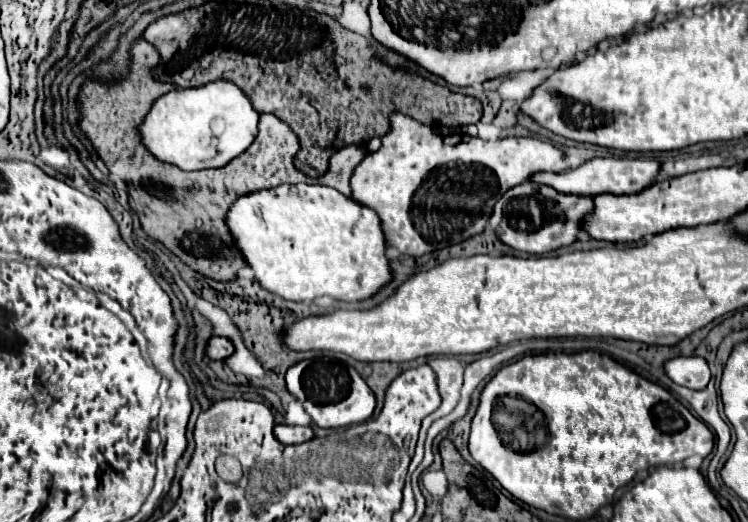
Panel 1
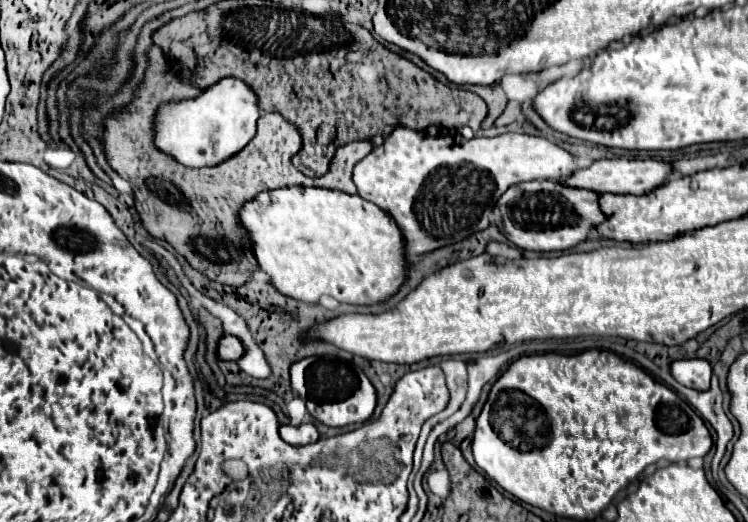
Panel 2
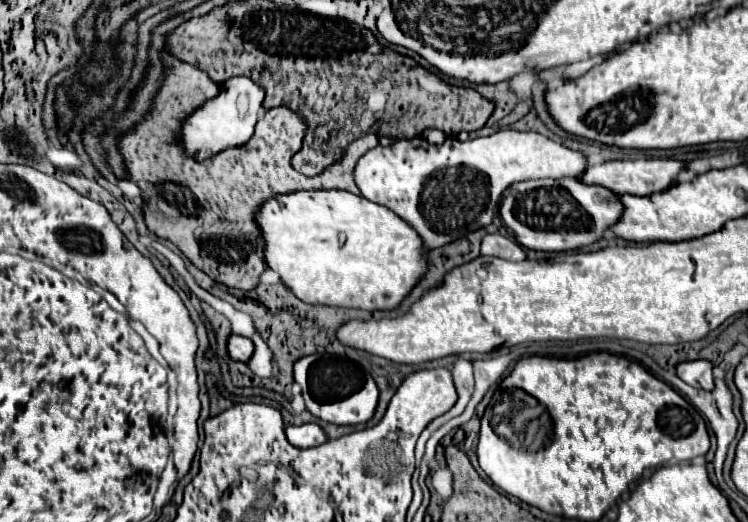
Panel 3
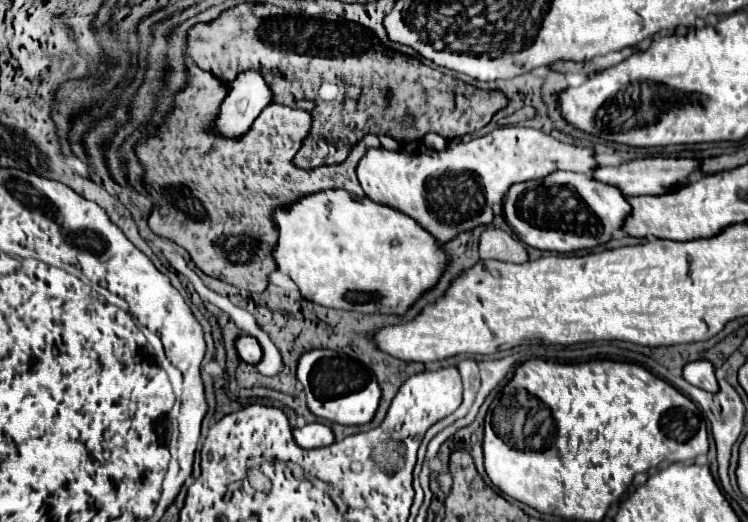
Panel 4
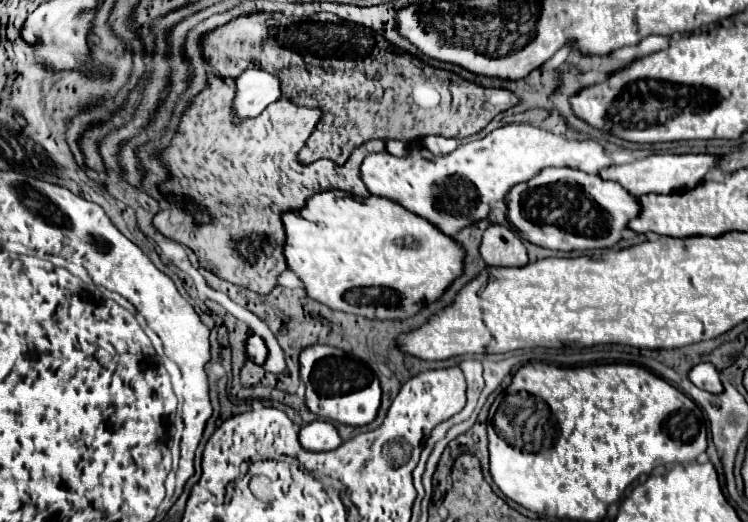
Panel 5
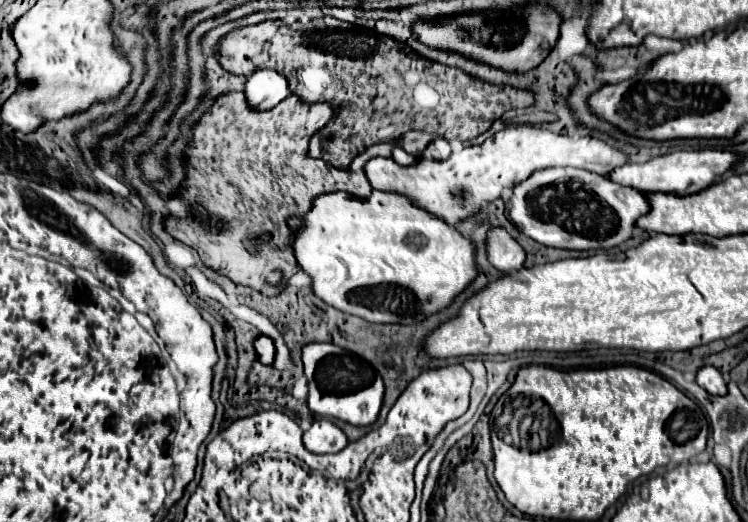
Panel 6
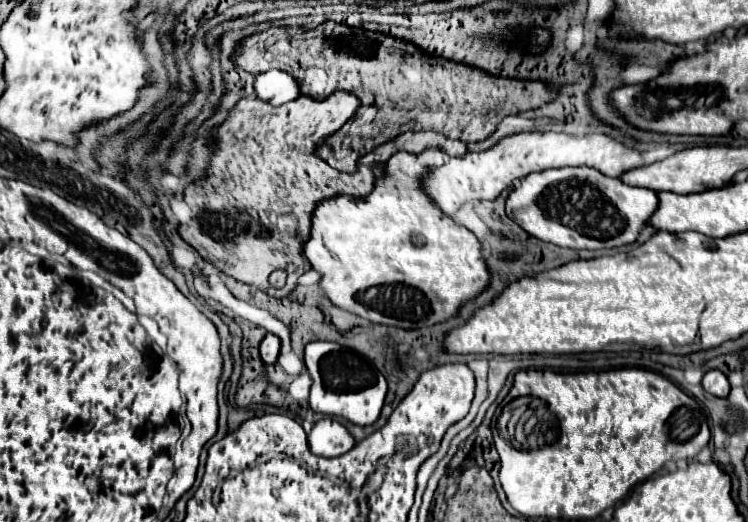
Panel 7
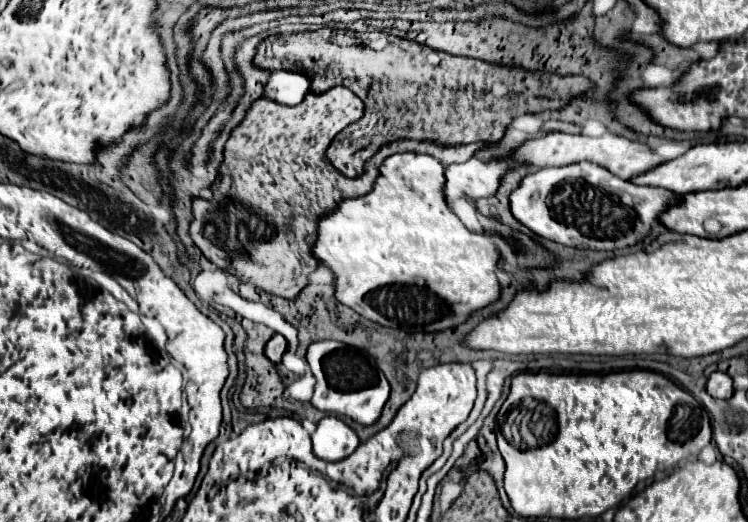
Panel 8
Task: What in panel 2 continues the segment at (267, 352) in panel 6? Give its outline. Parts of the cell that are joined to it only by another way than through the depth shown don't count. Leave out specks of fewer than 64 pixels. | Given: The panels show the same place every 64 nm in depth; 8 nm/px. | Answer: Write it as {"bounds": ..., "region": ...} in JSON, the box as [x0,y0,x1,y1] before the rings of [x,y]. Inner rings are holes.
{"bounds":[218,336,244,360],"region":[[[224,336],[218,346],[218,356],[222,360],[238,360],[244,356],[244,344],[234,336]]]}

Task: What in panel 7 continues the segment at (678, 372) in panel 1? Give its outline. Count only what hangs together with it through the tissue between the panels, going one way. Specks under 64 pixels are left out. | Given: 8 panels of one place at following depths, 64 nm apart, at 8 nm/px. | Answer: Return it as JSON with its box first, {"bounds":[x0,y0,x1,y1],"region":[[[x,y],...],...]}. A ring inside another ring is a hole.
{"bounds":[702,370,730,398],"region":[[[710,370],[710,372],[706,372],[706,374],[704,374],[704,380],[702,380],[702,386],[704,386],[710,394],[714,394],[714,396],[718,396],[718,398],[726,398],[726,394],[730,394],[730,382],[728,382],[728,378],[726,378],[720,370]]]}

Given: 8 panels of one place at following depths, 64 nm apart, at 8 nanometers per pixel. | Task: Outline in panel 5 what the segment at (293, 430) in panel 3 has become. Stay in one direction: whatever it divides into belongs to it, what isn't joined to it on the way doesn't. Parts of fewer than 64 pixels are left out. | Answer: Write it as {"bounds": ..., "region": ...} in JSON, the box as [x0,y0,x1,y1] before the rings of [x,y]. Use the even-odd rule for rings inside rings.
{"bounds":[300,420,342,452],"region":[[[316,420],[308,426],[300,428],[300,444],[310,452],[326,452],[336,450],[342,444],[338,430],[324,420]]]}

